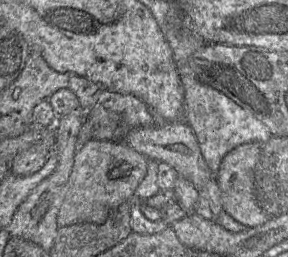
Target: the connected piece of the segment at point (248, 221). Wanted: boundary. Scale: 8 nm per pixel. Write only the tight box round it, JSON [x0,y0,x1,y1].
[216,142,269,228]

